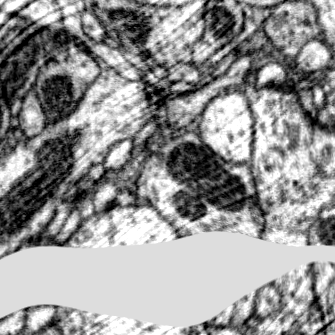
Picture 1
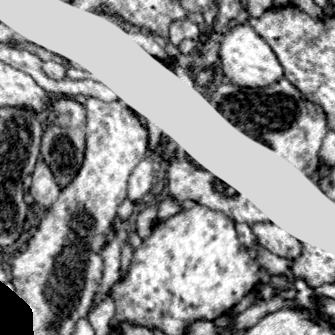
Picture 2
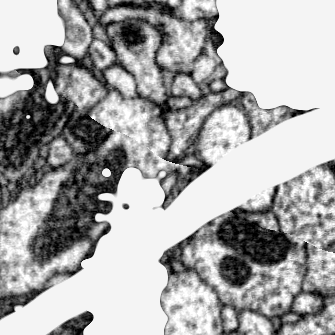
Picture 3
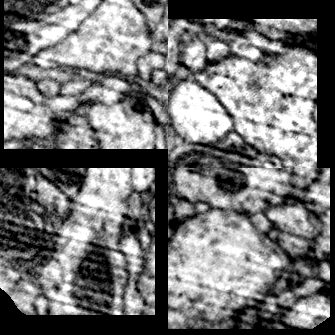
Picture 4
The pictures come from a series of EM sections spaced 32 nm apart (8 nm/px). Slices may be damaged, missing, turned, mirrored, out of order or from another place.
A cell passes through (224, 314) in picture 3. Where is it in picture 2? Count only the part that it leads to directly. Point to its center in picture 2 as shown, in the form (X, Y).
(245, 232)

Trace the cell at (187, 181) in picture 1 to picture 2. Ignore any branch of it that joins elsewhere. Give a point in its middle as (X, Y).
(269, 131)

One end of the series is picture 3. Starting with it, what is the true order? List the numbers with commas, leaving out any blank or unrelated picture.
3, 1, 2, 4

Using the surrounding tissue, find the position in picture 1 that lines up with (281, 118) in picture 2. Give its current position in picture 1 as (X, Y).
(222, 198)

